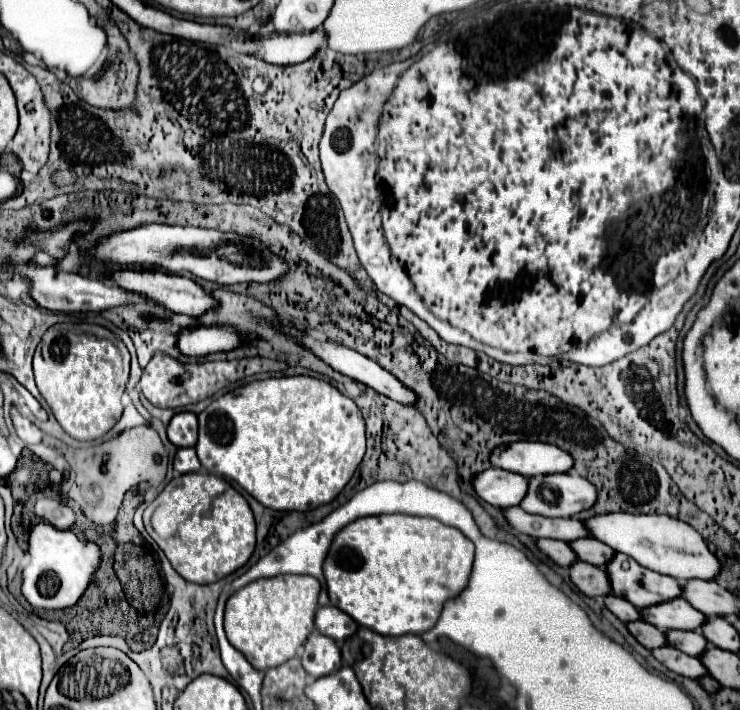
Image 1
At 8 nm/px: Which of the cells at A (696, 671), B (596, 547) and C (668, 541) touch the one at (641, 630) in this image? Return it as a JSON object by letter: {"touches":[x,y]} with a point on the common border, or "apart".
{"A":{"touches":[659,647]},"B":"apart","C":"apart"}

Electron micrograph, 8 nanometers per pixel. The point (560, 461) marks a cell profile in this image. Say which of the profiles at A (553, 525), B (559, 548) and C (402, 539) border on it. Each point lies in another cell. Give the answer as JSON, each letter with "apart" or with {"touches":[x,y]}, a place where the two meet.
{"A":"apart","B":"apart","C":"apart"}

